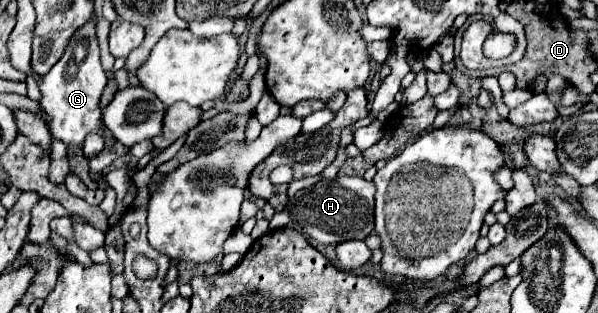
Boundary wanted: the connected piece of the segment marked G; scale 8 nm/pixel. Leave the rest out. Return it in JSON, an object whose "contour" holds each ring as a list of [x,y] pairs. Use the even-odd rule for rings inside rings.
{"contour":[[[93,17],[93,21],[89,21],[75,33],[61,61],[39,81],[39,91],[41,91],[39,107],[45,115],[49,133],[53,139],[63,141],[67,147],[81,147],[89,133],[97,133],[101,137],[105,135],[105,127],[101,125],[99,97],[103,87],[107,85],[107,75],[99,61],[95,23],[97,19]]]}

